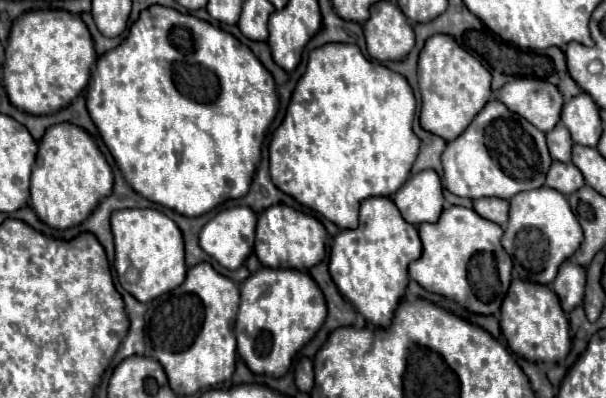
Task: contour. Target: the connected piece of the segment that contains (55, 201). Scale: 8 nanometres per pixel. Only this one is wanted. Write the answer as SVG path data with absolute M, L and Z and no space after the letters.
M57 123L51 125L43 139L39 141L39 153L31 175L31 209L39 215L43 223L55 229L67 229L71 225L79 225L89 213L97 207L97 203L111 193L113 173L101 155L99 147L91 139L91 135L73 125L73 123Z

